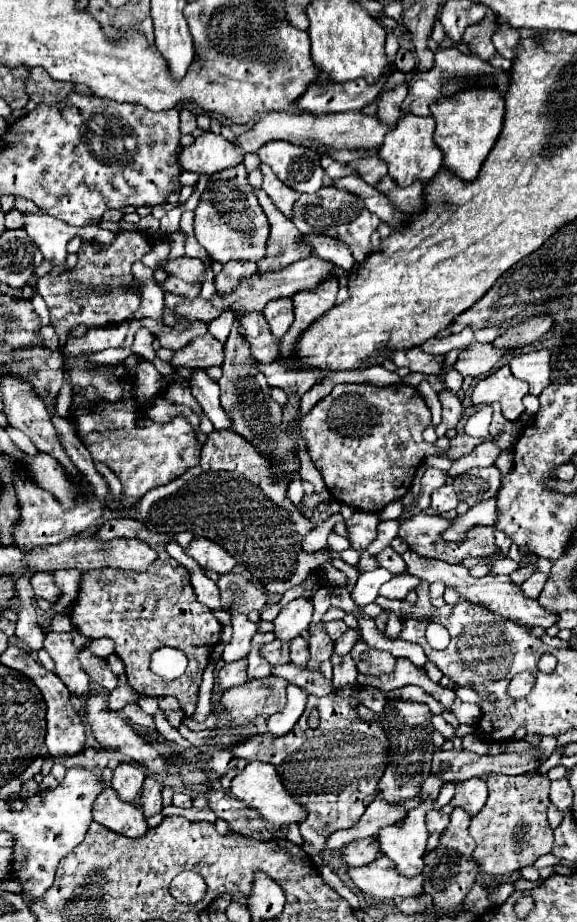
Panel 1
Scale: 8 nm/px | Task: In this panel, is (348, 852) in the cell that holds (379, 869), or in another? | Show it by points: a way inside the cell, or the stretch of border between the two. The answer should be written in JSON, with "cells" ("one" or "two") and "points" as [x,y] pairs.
{"cells":"two","points":[[348,868],[362,867],[363,865],[368,865],[369,863],[371,863],[371,861],[378,859],[378,856],[381,855]]}

